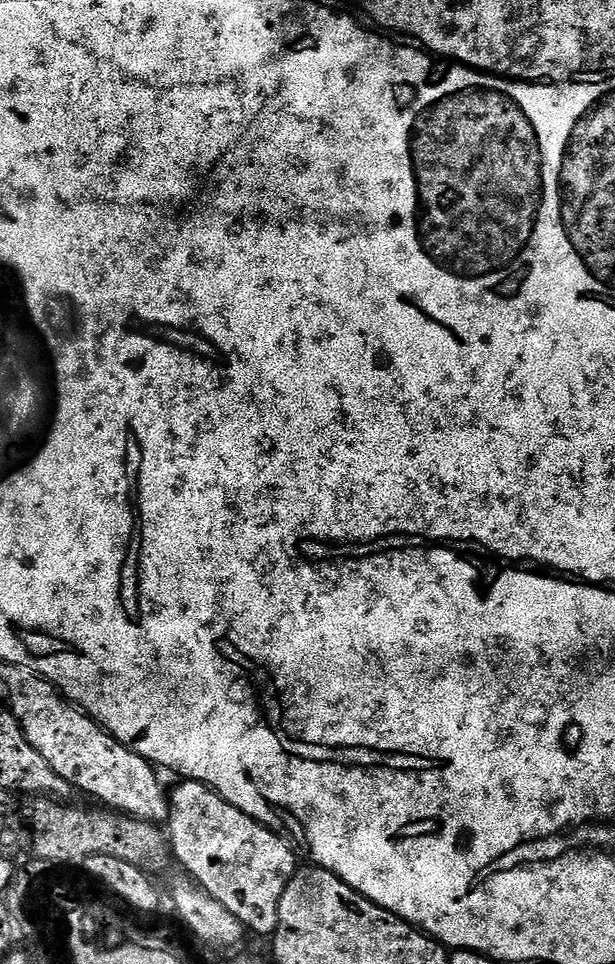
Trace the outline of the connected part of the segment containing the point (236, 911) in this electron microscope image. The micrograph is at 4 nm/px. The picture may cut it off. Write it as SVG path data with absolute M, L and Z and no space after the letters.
M181 779L179 783L170 792L170 819L166 824L175 863L181 864L193 876L191 879L213 896L232 915L233 920L260 936L271 937L278 926L278 902L282 902L286 886L298 871L293 845L281 833L272 831L242 810L230 806L230 802L197 780Z

